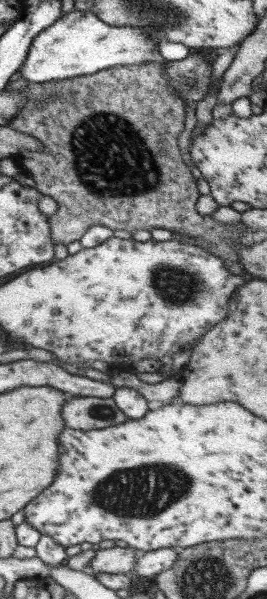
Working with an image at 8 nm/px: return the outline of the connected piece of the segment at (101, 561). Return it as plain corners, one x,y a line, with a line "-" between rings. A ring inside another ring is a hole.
131,547
99,549
90,562
91,576
96,576
98,572
131,575
137,561
137,554

